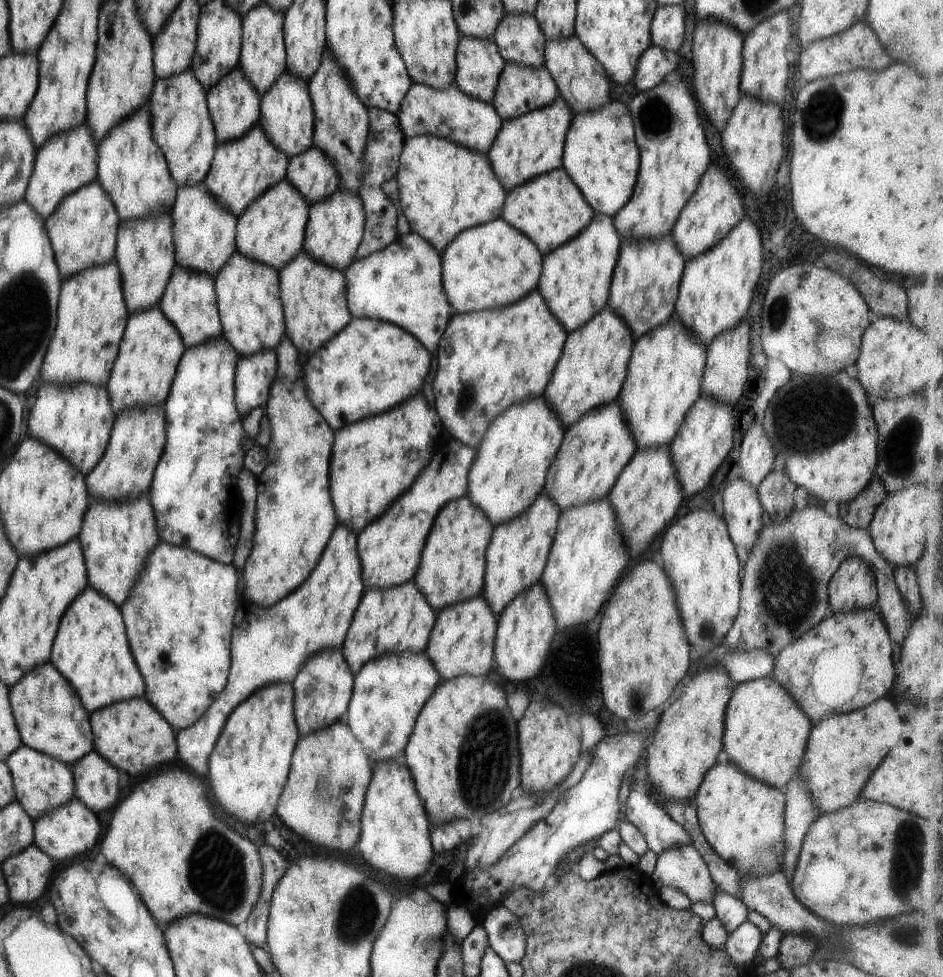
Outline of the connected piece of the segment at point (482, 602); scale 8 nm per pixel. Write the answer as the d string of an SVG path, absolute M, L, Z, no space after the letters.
M482 593L449 606L450 608L444 608L438 614L436 626L430 634L432 644L428 644L426 648L428 658L434 662L436 670L440 672L444 680L460 676L460 674L474 674L474 676L488 674L490 668L494 670L498 616L490 608L490 604L487 604L487 599Z

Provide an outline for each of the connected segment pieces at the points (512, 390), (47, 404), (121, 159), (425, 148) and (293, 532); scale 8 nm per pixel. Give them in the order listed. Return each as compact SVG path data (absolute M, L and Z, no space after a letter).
M534 288L522 300L508 304L506 308L496 307L468 314L453 312L436 352L438 368L432 388L436 410L454 438L477 448L489 425L505 412L508 406L524 400L526 396L540 396L544 392L569 334L554 316L538 288Z
M82 383L58 388L54 384L42 384L36 394L36 404L30 412L28 428L34 438L56 448L74 466L78 466L84 474L88 474L100 462L106 450L114 416L116 414L112 410L106 386L98 388L92 384Z
M148 101L132 115L116 124L98 146L98 181L112 196L120 219L138 219L154 212L171 212L177 185L170 177L168 163L151 130L151 105Z
M433 135L405 138L397 176L400 208L410 229L438 253L466 228L491 222L502 215L505 195L486 153L472 151Z
M285 334L274 350L278 360L278 373L270 390L270 399L263 407L272 429L270 444L264 448L268 454L268 464L266 470L258 476L254 546L244 566L244 594L250 602L260 606L272 606L280 602L282 598L292 594L294 588L298 588L306 580L306 576L310 576L338 522L334 516L334 504L330 504L330 456L334 446L334 434L326 420L304 396L302 364L298 362L299 351L296 346Z

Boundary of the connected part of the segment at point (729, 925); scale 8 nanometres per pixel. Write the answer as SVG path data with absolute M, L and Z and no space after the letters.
M716 888L713 893L713 904L716 909L716 917L726 928L728 934L740 927L747 920L748 908L736 896L731 896Z

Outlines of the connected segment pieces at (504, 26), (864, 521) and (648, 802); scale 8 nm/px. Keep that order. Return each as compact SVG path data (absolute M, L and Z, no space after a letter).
M505 12L493 35L502 59L525 65L541 67L545 64L546 37L534 13Z
M874 474L870 483L848 503L840 503L840 519L849 526L866 529L872 521L875 509L882 503L887 491L879 480L878 474Z
M637 787L627 797L622 815L641 831L649 850L657 856L671 847L692 844L685 829L674 823L663 806Z

